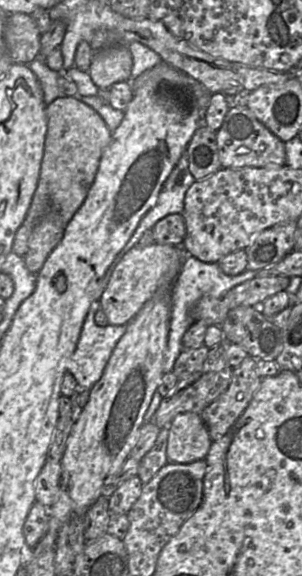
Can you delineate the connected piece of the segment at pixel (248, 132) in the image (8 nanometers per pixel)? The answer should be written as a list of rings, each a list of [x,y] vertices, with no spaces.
[[[231,107],[216,131],[219,161],[222,168],[284,166],[285,143],[255,117],[248,107]]]

